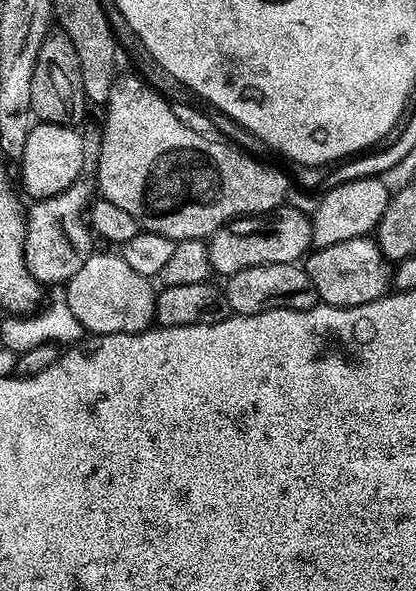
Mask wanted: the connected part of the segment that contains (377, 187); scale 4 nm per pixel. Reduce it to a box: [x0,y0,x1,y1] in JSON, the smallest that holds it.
[310,177,392,247]

